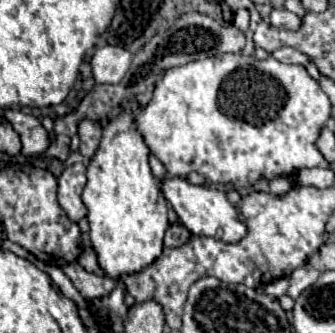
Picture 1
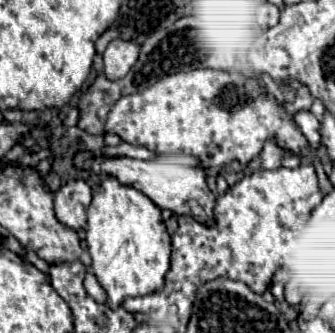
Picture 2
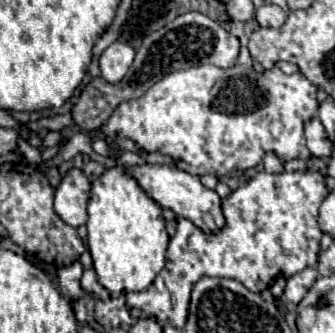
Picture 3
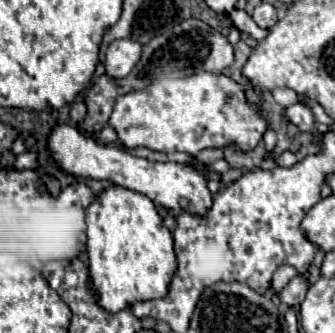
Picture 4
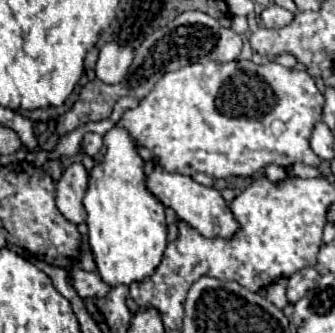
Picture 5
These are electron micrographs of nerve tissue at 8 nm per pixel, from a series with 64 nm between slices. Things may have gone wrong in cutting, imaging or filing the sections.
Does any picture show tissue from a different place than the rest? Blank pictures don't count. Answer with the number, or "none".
none

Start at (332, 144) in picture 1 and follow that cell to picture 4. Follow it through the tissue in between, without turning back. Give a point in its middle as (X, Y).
(300, 115)

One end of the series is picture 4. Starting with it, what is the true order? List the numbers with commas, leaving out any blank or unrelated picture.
4, 2, 3, 5, 1

